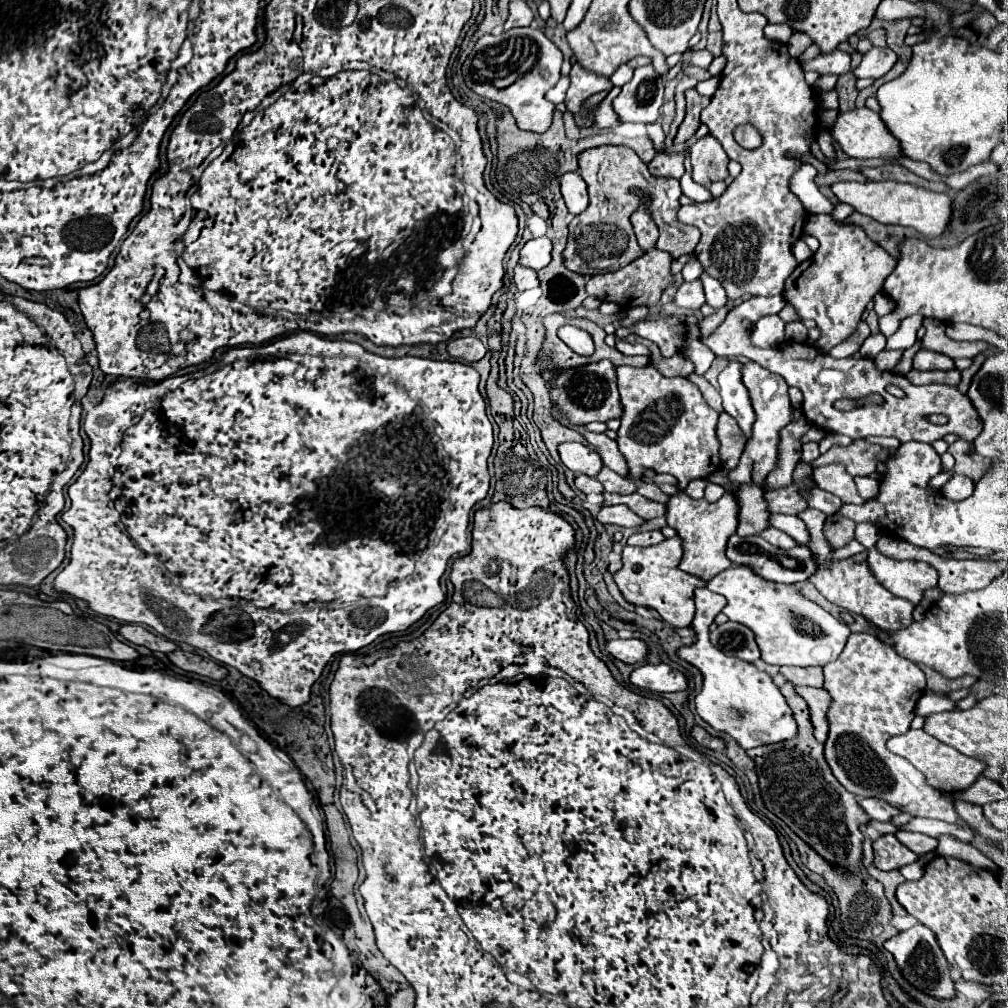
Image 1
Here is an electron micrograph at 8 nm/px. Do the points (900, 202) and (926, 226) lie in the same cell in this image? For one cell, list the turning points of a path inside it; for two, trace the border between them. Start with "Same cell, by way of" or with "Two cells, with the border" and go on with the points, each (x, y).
Same cell, by way of (910, 219)

